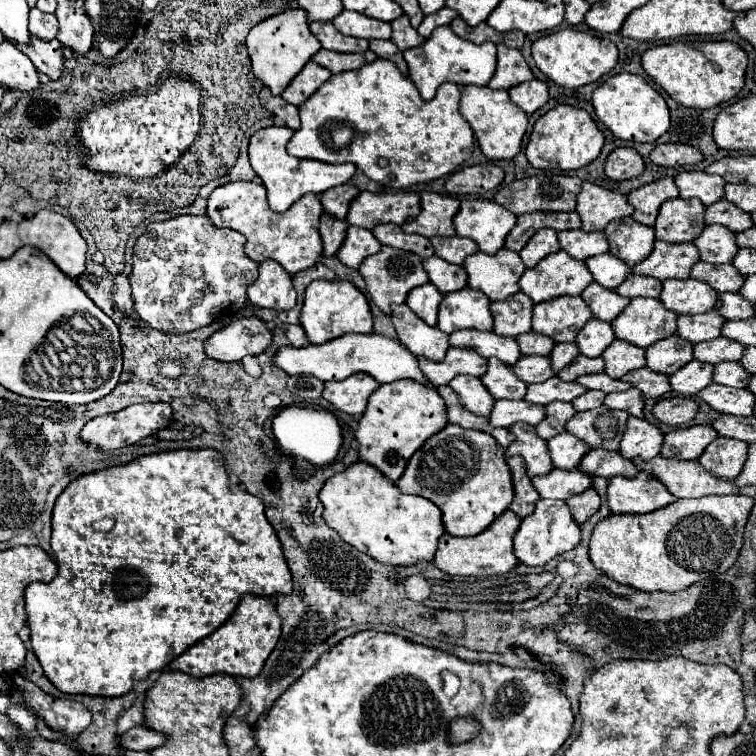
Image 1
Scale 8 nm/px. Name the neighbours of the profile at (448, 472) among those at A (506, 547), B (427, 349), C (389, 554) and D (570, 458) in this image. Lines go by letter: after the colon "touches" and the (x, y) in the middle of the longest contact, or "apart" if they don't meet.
A: touches (477, 533)
B: apart
C: touches (426, 499)
D: apart

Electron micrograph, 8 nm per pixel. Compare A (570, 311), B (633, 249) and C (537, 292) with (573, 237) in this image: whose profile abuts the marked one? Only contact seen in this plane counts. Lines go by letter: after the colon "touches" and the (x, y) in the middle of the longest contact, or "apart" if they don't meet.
A: apart
B: touches (606, 240)
C: touches (570, 255)

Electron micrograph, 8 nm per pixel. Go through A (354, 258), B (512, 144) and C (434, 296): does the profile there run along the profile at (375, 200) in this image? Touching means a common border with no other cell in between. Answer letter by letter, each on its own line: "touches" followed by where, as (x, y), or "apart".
A: touches (360, 226)
B: apart
C: apart

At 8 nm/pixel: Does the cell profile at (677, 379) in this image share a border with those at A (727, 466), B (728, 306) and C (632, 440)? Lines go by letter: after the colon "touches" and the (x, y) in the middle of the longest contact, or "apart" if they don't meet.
A: apart
B: apart
C: apart

